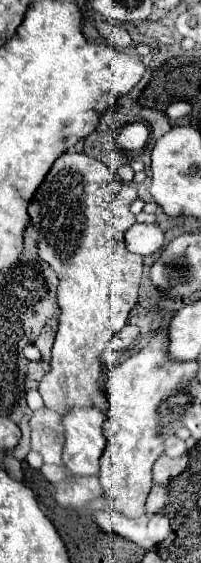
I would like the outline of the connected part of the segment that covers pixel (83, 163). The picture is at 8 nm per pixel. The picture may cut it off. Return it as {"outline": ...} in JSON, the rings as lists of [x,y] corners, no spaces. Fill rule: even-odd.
{"outline":[[[64,153],[60,155],[52,169],[48,171],[42,185],[36,189],[28,215],[30,223],[40,235],[38,257],[46,261],[52,271],[58,275],[58,331],[52,347],[50,371],[42,377],[38,391],[44,399],[44,405],[60,415],[68,407],[82,407],[92,401],[92,395],[98,391],[98,379],[104,375],[100,355],[108,349],[108,341],[114,333],[128,323],[130,311],[138,305],[138,287],[142,277],[142,255],[134,255],[124,245],[124,233],[134,225],[134,215],[130,213],[132,201],[138,199],[138,193],[132,185],[124,183],[106,163],[92,159],[84,153]]]}

